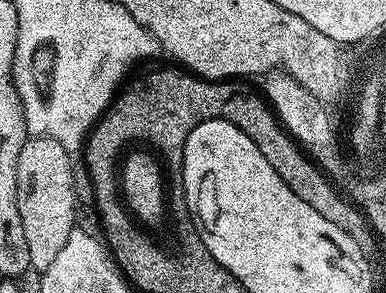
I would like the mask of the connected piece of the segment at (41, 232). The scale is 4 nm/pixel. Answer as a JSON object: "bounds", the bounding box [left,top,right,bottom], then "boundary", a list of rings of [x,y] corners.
{"bounds":[17,136,76,273],"boundary":[[[47,136],[28,138],[21,146],[21,154],[17,154],[17,210],[21,210],[21,226],[25,229],[25,242],[29,245],[29,262],[38,273],[49,270],[56,260],[57,254],[69,242],[69,234],[76,231],[75,226],[75,178],[76,169],[71,169],[72,153],[61,146],[61,142],[53,142]]]}

